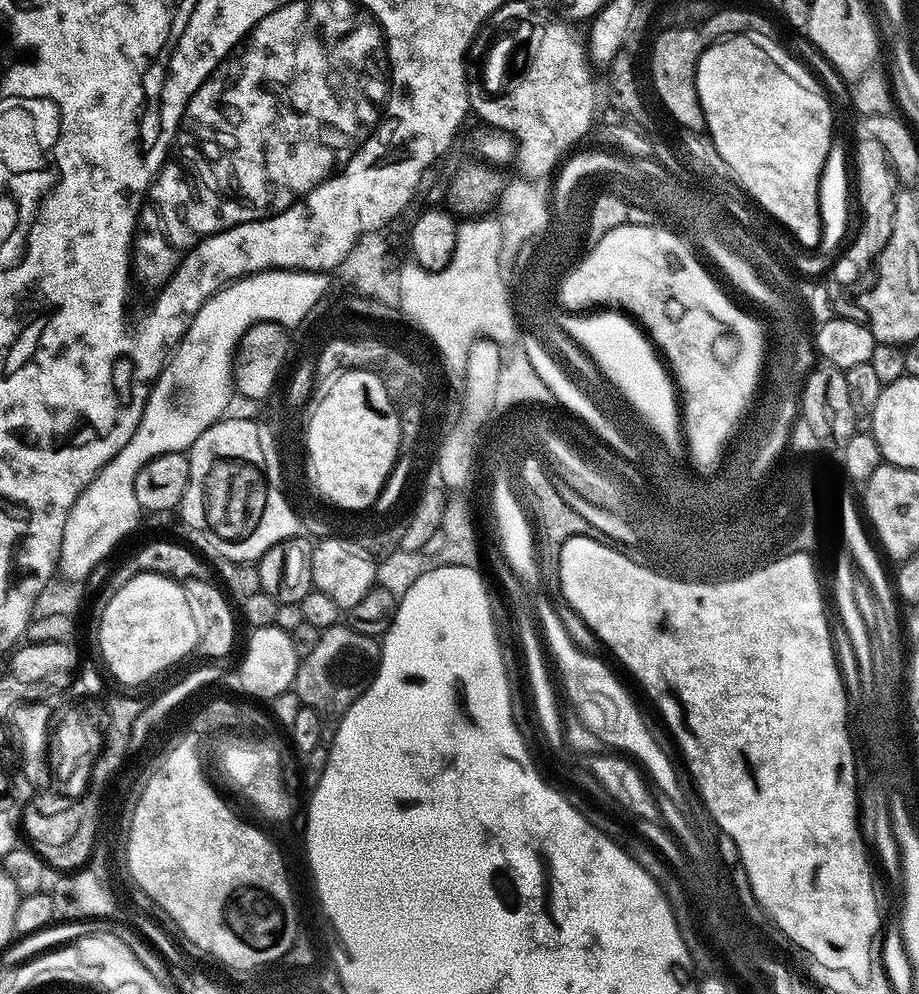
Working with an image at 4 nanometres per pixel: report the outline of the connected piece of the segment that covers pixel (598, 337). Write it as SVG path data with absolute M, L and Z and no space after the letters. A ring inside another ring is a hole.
M596 310L589 321L574 318L564 320L562 330L574 343L581 344L588 351L589 358L600 367L601 377L614 380L635 401L636 407L647 413L671 449L677 450L686 444L682 431L682 408L678 403L674 381L652 341L635 319L620 310Z

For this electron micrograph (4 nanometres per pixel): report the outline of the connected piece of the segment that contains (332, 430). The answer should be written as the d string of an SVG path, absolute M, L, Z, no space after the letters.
M349 367L348 372L344 372L328 389L324 392L324 397L316 404L316 409L312 412L312 417L308 420L308 428L306 426L306 435L308 439L308 466L316 470L316 475L310 479L310 484L313 489L320 491L326 499L329 500L329 505L335 506L340 510L347 510L349 512L364 512L365 510L377 503L380 492L384 488L384 484L388 481L388 476L391 474L396 465L397 457L400 454L400 415L396 412L395 406L392 404L390 398L387 396L386 386L382 377L375 373L368 371L364 367L354 368Z

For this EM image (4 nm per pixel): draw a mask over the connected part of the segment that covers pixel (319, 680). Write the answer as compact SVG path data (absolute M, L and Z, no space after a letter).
M347 623L323 629L318 646L296 666L294 691L305 708L312 708L324 718L339 718L368 687L380 659L380 644L373 637L358 634Z

